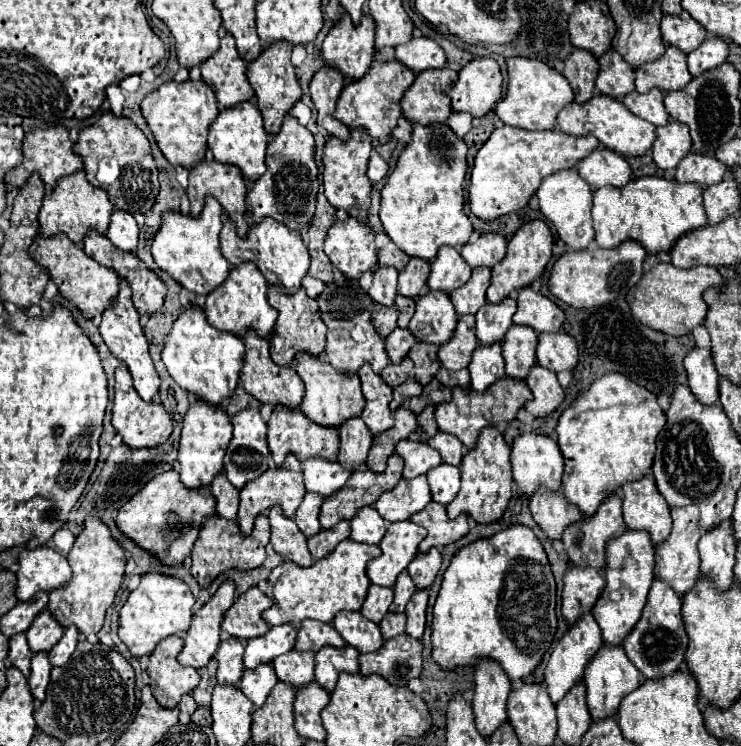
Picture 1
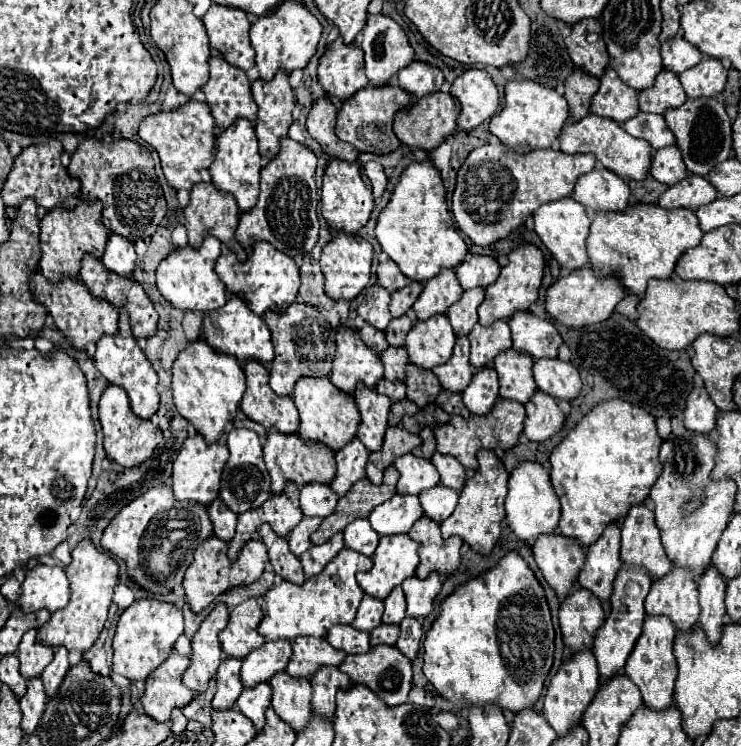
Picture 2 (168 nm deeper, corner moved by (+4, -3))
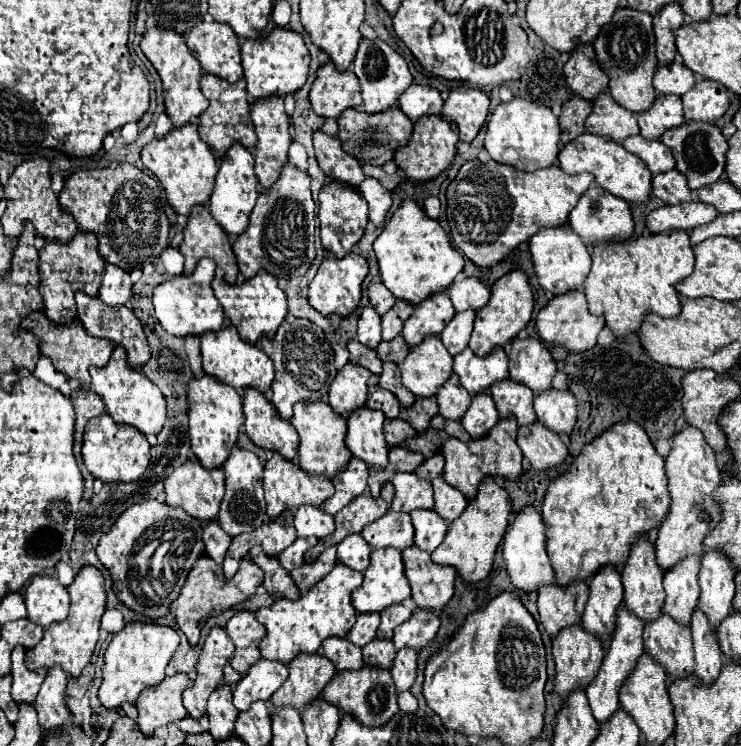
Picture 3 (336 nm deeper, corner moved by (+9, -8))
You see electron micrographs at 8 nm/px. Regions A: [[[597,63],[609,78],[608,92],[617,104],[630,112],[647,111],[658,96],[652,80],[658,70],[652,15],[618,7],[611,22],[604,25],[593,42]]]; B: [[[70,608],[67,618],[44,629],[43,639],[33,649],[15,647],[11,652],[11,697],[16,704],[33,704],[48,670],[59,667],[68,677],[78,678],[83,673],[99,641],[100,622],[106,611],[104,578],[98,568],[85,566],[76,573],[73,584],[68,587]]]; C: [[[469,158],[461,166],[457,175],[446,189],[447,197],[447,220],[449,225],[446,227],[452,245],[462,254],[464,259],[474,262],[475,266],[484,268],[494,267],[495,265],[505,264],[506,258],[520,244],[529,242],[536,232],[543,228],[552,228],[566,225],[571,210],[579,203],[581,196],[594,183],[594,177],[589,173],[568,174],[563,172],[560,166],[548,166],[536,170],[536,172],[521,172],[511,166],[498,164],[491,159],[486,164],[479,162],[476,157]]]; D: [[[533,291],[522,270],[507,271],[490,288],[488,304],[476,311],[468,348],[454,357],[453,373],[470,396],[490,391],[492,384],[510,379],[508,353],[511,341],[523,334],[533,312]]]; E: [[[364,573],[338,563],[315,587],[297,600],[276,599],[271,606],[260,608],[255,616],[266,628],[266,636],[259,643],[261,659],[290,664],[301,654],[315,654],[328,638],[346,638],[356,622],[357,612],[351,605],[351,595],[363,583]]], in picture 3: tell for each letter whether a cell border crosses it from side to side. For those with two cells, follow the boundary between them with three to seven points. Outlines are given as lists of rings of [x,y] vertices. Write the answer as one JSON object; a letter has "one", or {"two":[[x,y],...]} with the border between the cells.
{"A":"one","B":{"two":[[26,649],[23,658],[26,666],[33,669],[44,667],[47,670]]},"C":"one","D":{"two":[[468,347],[480,356],[486,355],[496,347],[506,349]]},"E":"one"}

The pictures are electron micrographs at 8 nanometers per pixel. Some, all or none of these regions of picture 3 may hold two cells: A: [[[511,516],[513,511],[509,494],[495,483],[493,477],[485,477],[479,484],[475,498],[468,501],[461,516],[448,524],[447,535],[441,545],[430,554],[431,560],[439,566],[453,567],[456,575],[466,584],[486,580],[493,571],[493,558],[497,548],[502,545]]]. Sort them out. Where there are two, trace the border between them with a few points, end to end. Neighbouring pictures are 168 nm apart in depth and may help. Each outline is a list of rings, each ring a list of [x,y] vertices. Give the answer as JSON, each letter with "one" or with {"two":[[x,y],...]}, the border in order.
{"A":"one"}

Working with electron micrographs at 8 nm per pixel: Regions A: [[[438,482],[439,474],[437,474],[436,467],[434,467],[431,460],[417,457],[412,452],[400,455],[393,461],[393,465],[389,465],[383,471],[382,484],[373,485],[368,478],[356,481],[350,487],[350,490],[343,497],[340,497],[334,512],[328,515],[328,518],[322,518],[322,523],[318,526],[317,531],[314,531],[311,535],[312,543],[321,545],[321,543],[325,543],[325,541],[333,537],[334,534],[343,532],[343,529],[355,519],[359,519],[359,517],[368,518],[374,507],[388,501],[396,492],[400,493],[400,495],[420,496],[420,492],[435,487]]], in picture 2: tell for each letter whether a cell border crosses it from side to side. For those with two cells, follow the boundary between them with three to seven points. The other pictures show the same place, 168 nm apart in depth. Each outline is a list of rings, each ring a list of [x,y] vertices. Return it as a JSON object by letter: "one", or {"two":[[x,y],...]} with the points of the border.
{"A":{"two":[[393,465],[398,474],[395,484],[397,491]]}}

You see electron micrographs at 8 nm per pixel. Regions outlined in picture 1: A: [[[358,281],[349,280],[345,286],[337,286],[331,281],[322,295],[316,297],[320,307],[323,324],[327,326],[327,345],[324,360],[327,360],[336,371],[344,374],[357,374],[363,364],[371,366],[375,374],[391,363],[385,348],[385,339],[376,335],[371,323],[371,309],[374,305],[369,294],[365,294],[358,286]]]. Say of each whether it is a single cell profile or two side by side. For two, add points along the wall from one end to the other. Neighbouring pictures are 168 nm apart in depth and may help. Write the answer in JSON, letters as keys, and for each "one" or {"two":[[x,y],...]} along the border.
{"A":"one"}

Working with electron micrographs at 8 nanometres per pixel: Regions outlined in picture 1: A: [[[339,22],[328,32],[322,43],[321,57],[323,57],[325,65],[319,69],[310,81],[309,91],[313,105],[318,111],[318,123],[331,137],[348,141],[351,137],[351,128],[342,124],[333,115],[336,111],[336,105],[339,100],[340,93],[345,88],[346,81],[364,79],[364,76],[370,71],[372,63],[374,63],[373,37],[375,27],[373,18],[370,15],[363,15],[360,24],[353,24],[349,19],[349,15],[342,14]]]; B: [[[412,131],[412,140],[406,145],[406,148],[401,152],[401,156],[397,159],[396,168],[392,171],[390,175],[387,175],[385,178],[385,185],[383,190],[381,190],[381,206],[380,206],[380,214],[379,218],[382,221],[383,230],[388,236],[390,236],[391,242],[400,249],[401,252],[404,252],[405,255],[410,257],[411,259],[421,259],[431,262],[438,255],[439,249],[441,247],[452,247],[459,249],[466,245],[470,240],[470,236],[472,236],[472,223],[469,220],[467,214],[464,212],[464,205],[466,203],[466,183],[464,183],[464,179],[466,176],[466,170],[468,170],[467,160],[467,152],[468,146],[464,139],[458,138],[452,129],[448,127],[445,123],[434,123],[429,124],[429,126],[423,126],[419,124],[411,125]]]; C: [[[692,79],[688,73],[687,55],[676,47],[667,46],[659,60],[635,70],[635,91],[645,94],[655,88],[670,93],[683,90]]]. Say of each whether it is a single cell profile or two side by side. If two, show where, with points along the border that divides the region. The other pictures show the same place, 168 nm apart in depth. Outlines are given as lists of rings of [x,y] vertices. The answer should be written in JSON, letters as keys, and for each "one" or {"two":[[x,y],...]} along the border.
{"A":{"two":[[325,65],[338,71],[347,80]]},"B":"one","C":"one"}

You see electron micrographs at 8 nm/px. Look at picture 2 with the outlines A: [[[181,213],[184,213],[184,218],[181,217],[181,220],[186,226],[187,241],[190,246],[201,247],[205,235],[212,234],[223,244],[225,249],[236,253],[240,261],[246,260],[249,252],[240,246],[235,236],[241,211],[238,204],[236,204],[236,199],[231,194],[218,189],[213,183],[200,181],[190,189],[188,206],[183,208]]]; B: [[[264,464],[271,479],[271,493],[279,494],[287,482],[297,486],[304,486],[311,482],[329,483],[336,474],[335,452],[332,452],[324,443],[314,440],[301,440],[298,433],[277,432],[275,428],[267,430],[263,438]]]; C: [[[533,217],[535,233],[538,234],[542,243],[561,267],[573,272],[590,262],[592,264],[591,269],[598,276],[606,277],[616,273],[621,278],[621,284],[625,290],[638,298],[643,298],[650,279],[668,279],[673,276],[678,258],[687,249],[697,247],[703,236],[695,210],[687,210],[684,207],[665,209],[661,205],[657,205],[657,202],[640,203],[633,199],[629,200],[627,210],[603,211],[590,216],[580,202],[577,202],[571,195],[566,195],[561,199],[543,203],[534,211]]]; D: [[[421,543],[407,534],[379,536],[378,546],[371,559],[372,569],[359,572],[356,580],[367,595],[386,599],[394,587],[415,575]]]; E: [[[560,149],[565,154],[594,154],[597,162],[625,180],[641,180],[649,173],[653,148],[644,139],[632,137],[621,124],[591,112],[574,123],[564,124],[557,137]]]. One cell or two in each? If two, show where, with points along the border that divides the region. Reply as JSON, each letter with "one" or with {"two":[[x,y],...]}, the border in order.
{"A":"one","B":"one","C":{"two":[[591,216],[586,238],[586,252],[589,261]]},"D":"one","E":"one"}

